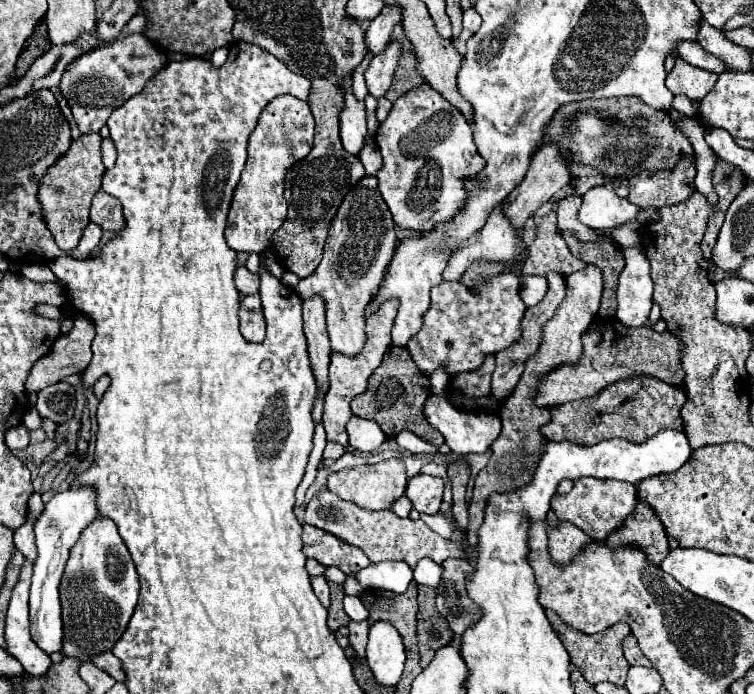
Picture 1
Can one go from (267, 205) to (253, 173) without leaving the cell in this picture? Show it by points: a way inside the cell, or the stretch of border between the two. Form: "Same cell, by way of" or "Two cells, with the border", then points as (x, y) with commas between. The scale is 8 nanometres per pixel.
Same cell, by way of (257, 189)

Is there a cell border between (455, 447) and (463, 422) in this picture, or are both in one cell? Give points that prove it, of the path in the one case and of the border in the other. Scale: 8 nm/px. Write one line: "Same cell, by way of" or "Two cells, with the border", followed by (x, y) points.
Same cell, by way of (460, 433)

